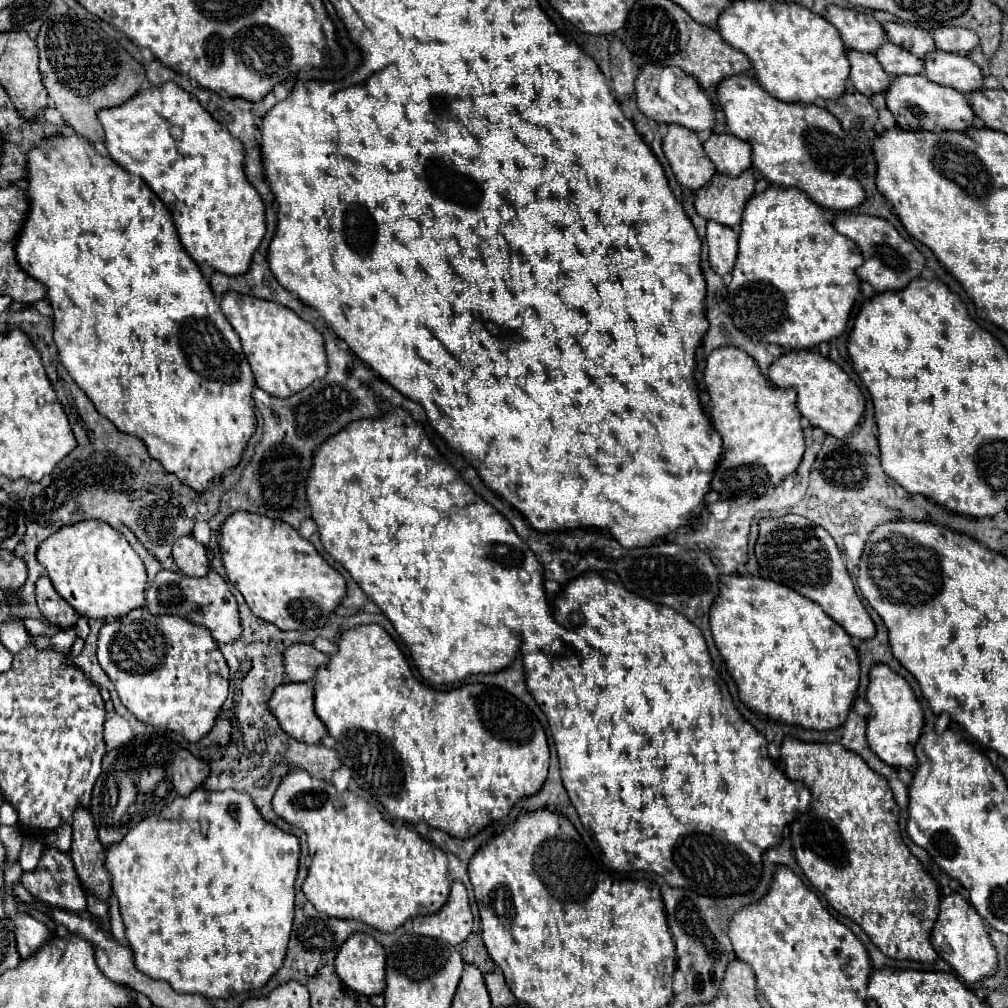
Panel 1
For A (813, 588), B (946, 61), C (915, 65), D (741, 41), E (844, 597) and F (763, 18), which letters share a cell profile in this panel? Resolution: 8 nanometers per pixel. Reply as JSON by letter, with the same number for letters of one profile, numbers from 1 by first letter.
{"A":1,"B":2,"C":3,"D":4,"E":1,"F":4}

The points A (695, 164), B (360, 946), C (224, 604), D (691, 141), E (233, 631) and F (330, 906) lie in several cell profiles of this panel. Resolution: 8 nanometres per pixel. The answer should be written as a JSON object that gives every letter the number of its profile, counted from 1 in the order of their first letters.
{"A":1,"B":2,"C":3,"D":1,"E":3,"F":4}

